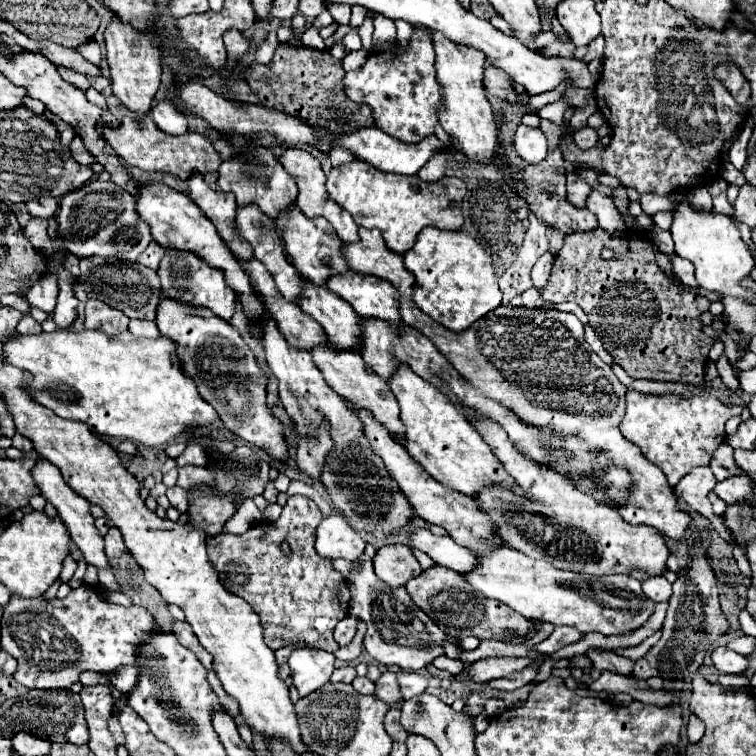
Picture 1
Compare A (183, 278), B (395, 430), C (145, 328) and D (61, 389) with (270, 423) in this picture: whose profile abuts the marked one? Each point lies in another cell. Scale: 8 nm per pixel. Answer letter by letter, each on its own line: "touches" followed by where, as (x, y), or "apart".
A: touches (196, 306)
B: apart
C: touches (157, 328)
D: touches (189, 376)

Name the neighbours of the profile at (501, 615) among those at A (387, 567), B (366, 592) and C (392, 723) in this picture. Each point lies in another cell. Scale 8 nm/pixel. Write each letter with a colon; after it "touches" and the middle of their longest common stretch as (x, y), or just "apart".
A: touches (413, 578)
B: touches (425, 612)
C: apart

